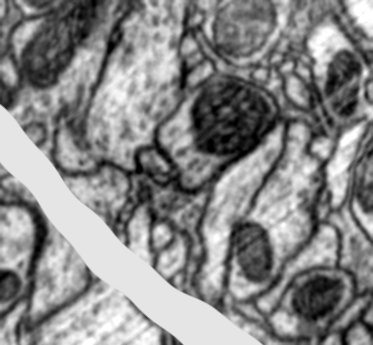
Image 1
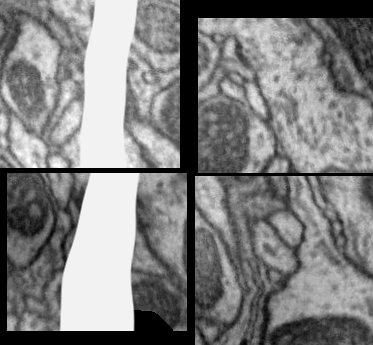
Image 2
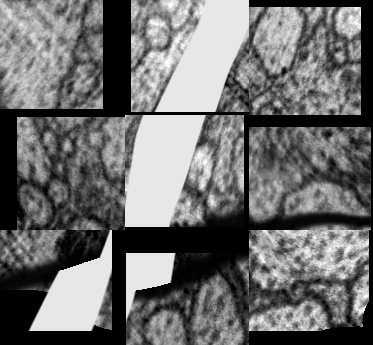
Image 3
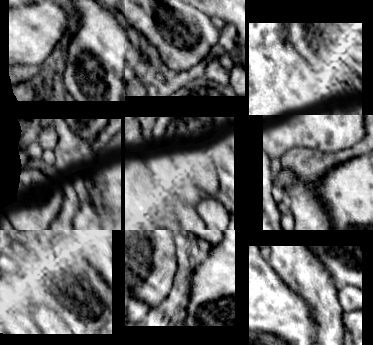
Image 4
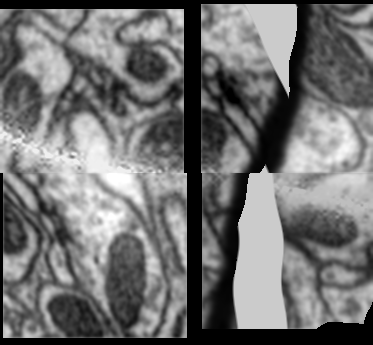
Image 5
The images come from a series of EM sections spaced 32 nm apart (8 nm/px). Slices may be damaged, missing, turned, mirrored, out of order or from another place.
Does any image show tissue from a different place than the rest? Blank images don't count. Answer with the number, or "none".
3

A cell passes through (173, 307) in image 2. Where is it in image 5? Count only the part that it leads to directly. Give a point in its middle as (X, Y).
(74, 316)

